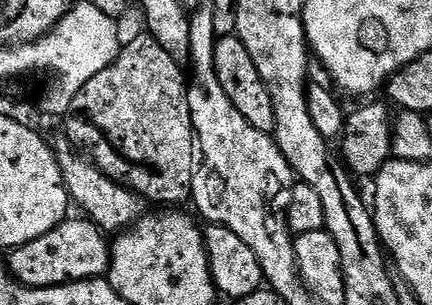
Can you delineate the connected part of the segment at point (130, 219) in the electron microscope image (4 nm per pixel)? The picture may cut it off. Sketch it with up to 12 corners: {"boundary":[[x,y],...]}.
{"boundary":[[67,139],[54,152],[69,198],[105,234],[145,216],[145,202]]}

